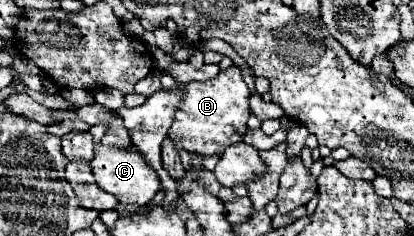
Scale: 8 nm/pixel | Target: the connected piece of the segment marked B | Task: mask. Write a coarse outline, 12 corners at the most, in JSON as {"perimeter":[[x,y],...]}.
{"perimeter":[[231,66],[183,88],[169,138],[189,154],[243,140],[249,88]]}

